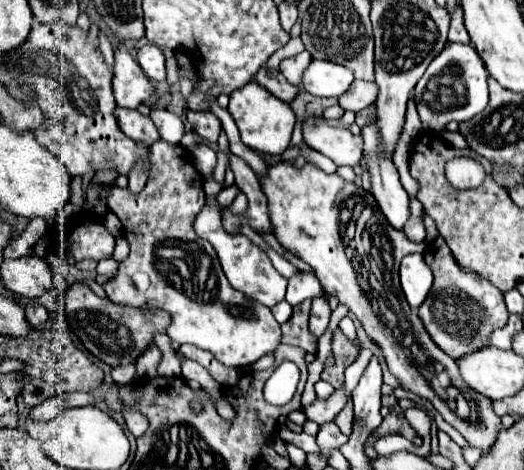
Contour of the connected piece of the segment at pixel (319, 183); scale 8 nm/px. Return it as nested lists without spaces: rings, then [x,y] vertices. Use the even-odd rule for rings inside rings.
[[[279,162],[279,164],[275,164],[275,166],[269,166],[269,174],[267,174],[265,178],[261,178],[261,186],[263,186],[263,192],[265,192],[265,196],[267,196],[267,200],[269,200],[269,220],[271,220],[271,226],[273,226],[273,236],[277,238],[277,242],[279,242],[279,244],[281,244],[281,246],[283,246],[285,250],[289,250],[289,252],[293,252],[293,254],[295,254],[297,258],[301,258],[303,262],[307,262],[307,264],[309,264],[309,266],[313,268],[313,272],[315,272],[315,276],[319,278],[319,282],[321,282],[321,288],[323,288],[323,292],[325,292],[327,296],[335,296],[335,298],[339,298],[339,304],[345,304],[345,306],[349,308],[349,312],[351,312],[351,314],[355,314],[355,318],[357,318],[357,320],[361,322],[361,326],[365,328],[365,332],[367,332],[367,336],[371,338],[371,342],[373,342],[375,346],[379,346],[379,348],[381,348],[381,352],[383,352],[383,358],[385,358],[385,362],[387,362],[387,366],[389,366],[389,370],[391,370],[391,374],[393,374],[393,376],[395,376],[395,378],[397,378],[397,380],[401,382],[401,388],[403,388],[403,390],[407,390],[407,392],[411,392],[411,394],[417,394],[417,396],[421,396],[421,398],[425,398],[425,400],[429,400],[429,402],[433,402],[433,406],[435,406],[435,410],[437,410],[437,412],[439,412],[439,414],[441,414],[441,416],[443,416],[443,418],[445,418],[445,420],[447,420],[447,422],[449,422],[449,424],[451,424],[451,426],[453,426],[455,430],[459,430],[459,432],[461,432],[461,436],[463,436],[463,438],[465,438],[465,440],[467,440],[467,442],[469,442],[469,444],[471,444],[473,448],[479,448],[479,450],[481,450],[483,454],[487,454],[487,452],[491,450],[491,446],[495,444],[495,440],[497,440],[497,434],[499,434],[499,430],[501,430],[501,428],[499,428],[499,426],[501,426],[501,418],[499,418],[499,416],[497,416],[495,412],[493,412],[493,408],[491,408],[491,400],[489,400],[487,396],[481,396],[479,392],[473,392],[473,390],[471,390],[471,388],[469,388],[469,386],[467,386],[467,384],[463,382],[463,378],[461,378],[461,374],[459,374],[459,368],[457,368],[457,362],[455,362],[453,358],[449,358],[449,356],[447,356],[447,354],[445,354],[445,352],[443,352],[443,350],[441,350],[441,348],[439,348],[439,346],[437,346],[437,344],[435,344],[435,342],[431,340],[431,336],[429,336],[429,332],[425,330],[425,326],[423,326],[423,322],[421,322],[421,318],[419,318],[417,314],[413,316],[413,312],[411,312],[411,306],[407,304],[407,300],[405,300],[405,294],[401,292],[401,284],[399,284],[399,264],[401,264],[401,260],[403,260],[403,256],[407,256],[407,254],[413,254],[413,252],[423,252],[423,250],[425,250],[425,244],[413,244],[413,242],[409,242],[409,240],[405,238],[405,234],[403,234],[403,232],[399,232],[399,230],[395,230],[395,228],[393,228],[393,226],[391,226],[391,224],[389,224],[387,220],[385,220],[385,216],[383,216],[383,212],[381,212],[381,210],[377,208],[377,202],[373,200],[373,194],[371,194],[371,192],[367,192],[367,190],[363,190],[363,188],[361,188],[361,186],[357,186],[357,184],[351,184],[351,182],[345,182],[345,180],[343,180],[341,176],[337,176],[337,174],[325,174],[325,172],[321,170],[321,168],[317,168],[317,166],[313,166],[313,164],[307,164],[307,166],[303,168],[303,170],[297,170],[297,168],[293,168],[293,166],[289,164],[289,162]],[[441,374],[447,374],[447,376],[449,376],[449,382],[447,382],[447,380],[441,380],[441,378],[439,378]]]

